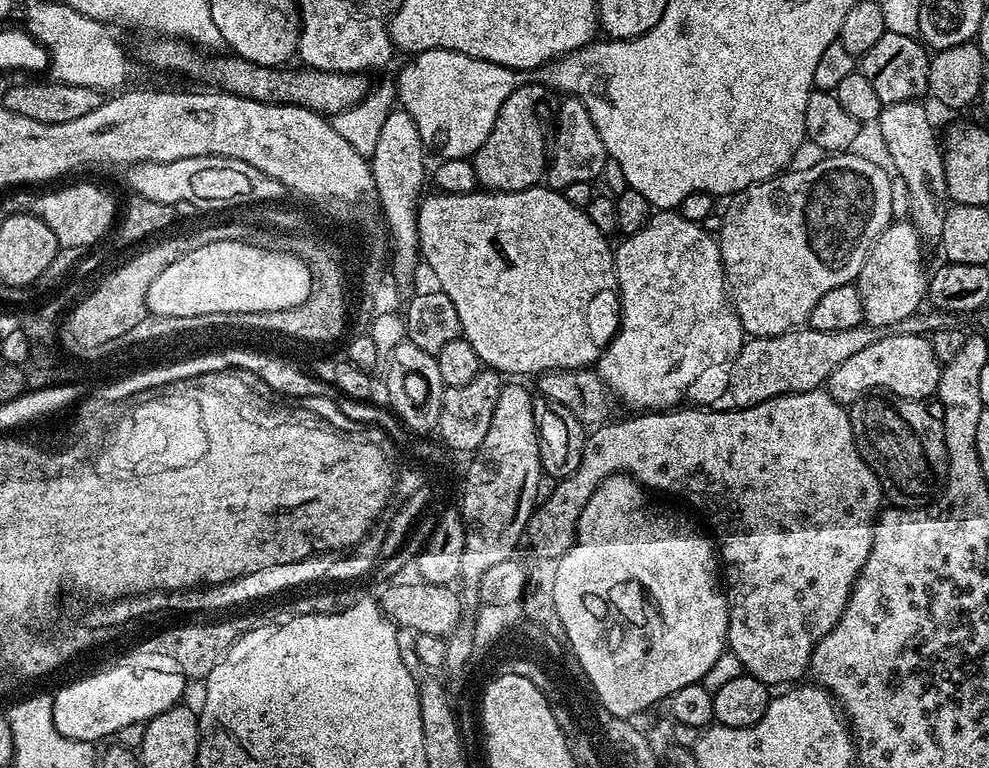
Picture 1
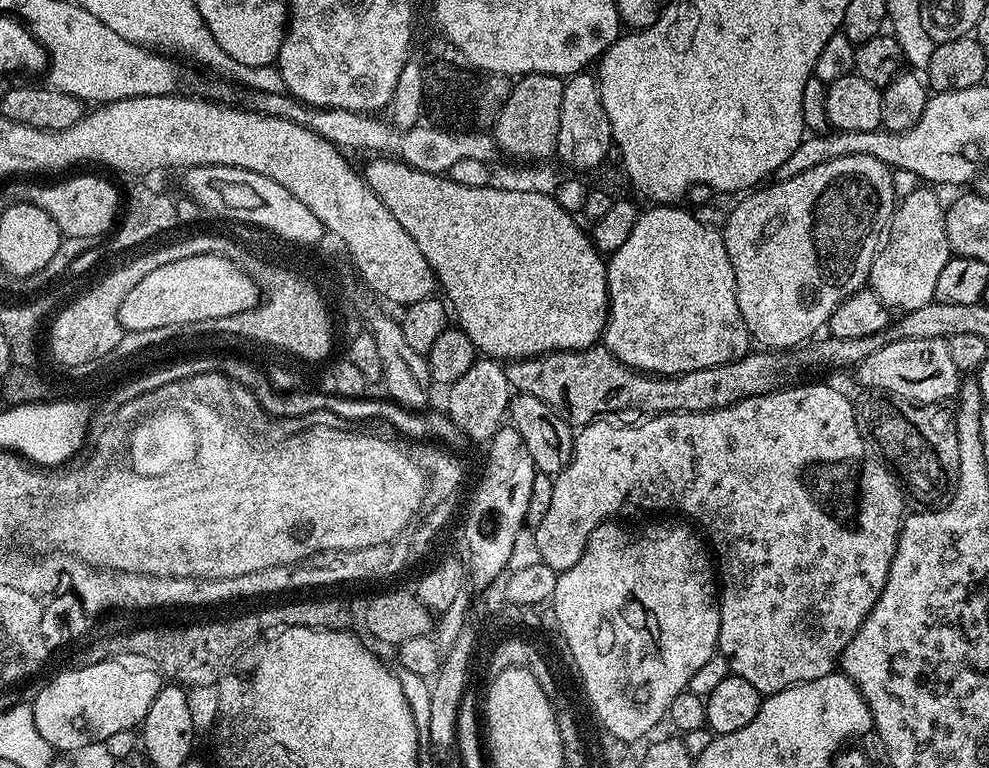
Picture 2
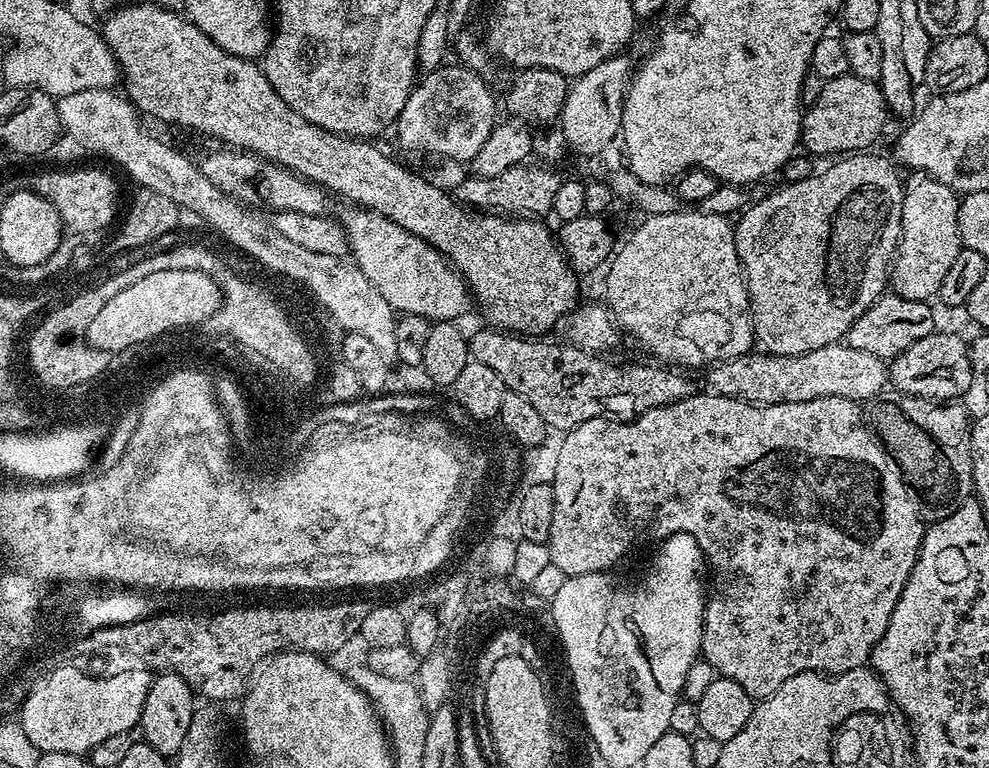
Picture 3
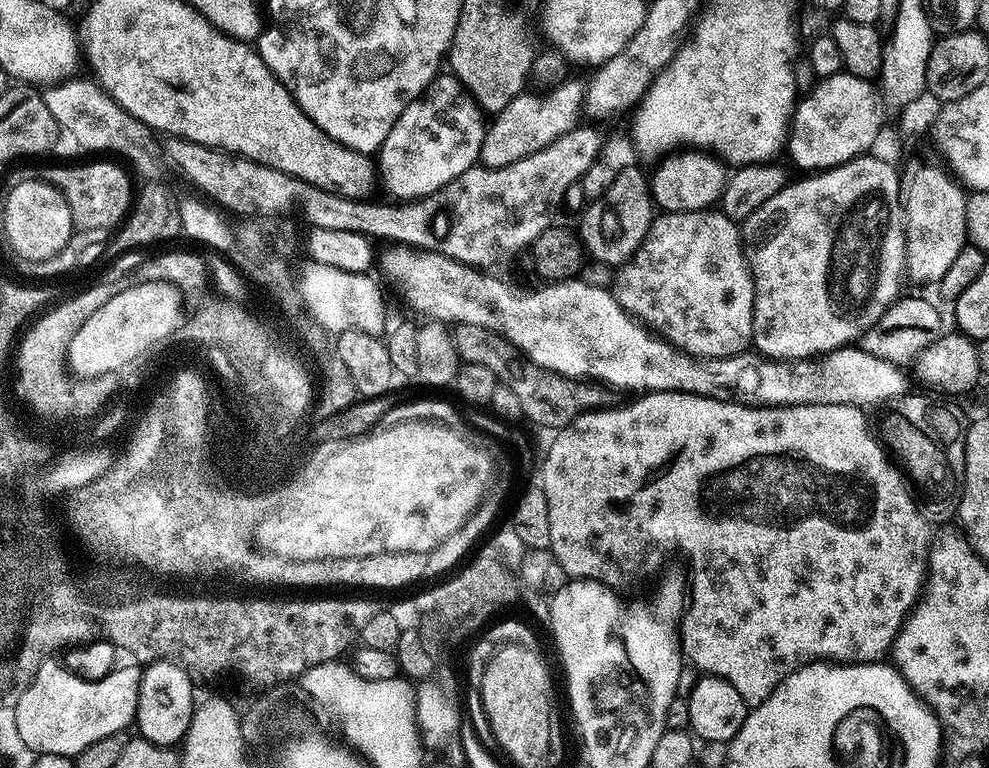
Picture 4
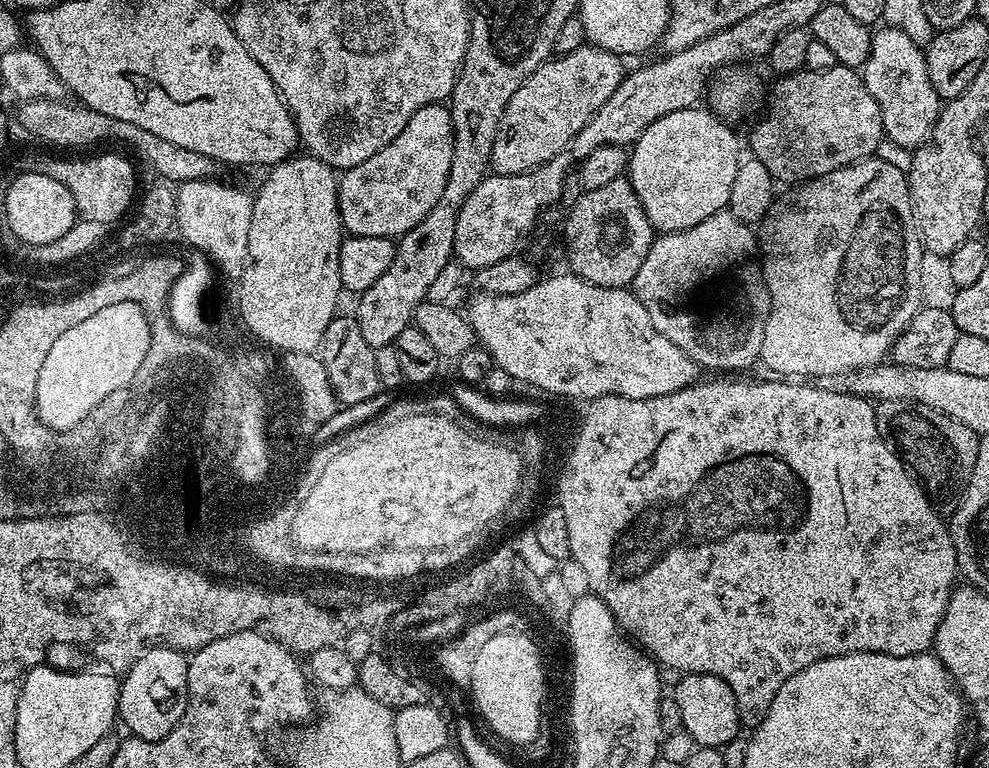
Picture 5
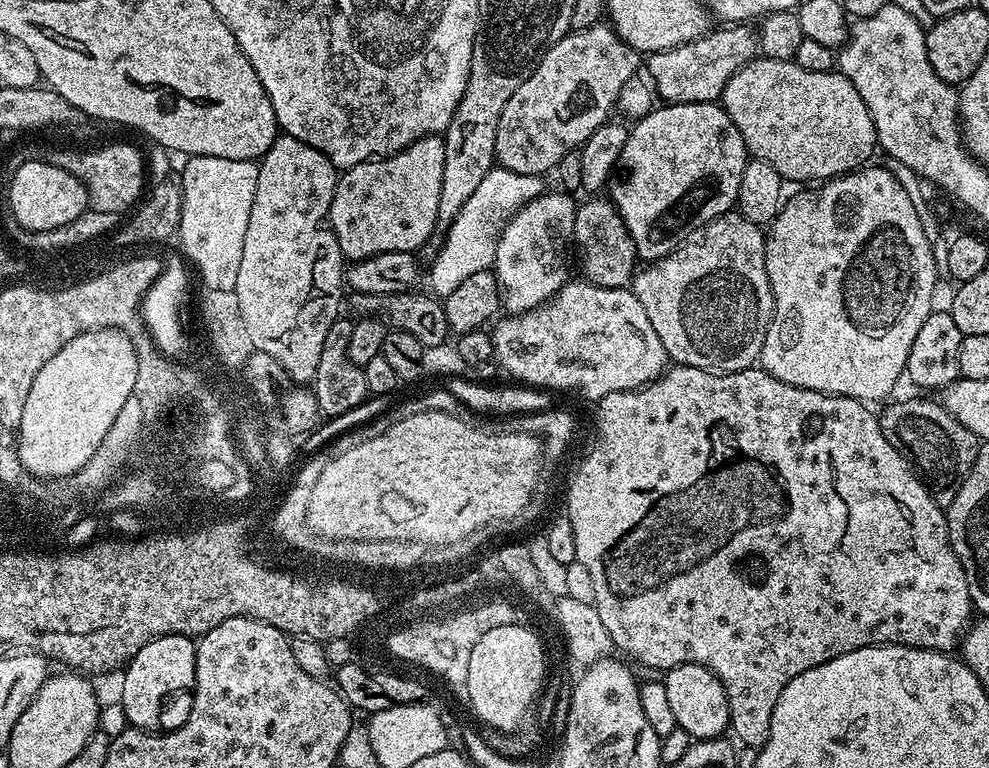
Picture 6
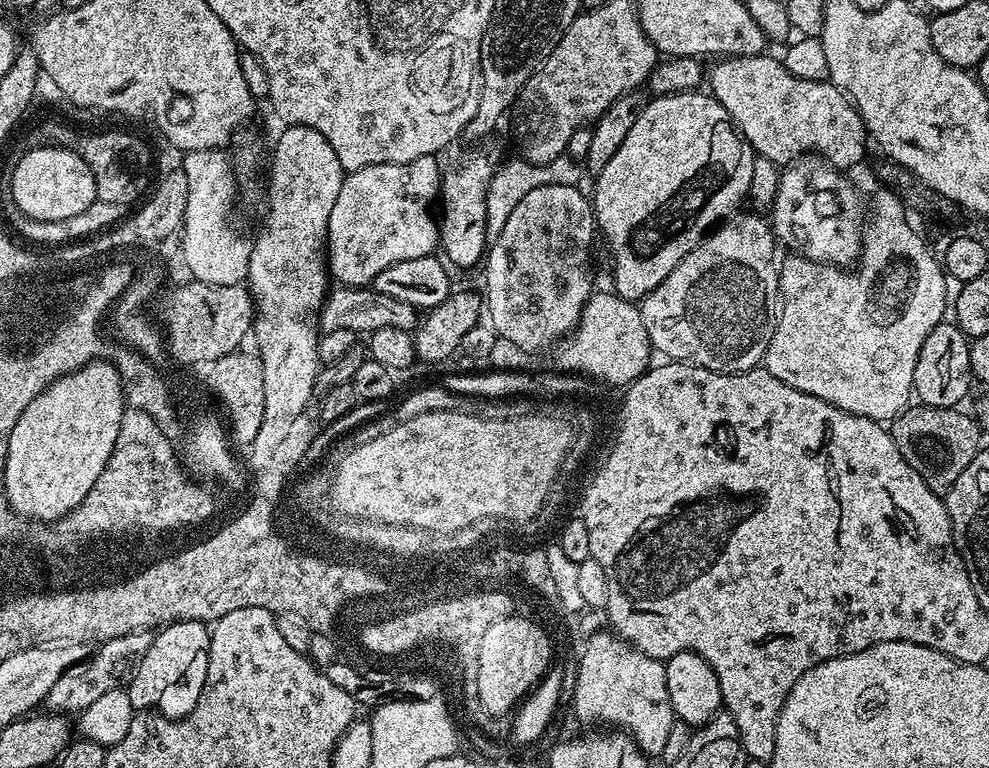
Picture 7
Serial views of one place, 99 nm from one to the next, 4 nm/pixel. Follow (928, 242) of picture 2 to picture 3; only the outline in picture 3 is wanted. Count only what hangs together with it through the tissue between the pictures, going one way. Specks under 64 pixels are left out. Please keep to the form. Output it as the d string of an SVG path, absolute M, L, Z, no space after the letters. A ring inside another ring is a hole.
M925 174L910 176L904 184L900 243L896 245L890 269L890 288L902 298L928 302L939 293L942 278L946 278L962 247L958 234L960 196L934 177Z

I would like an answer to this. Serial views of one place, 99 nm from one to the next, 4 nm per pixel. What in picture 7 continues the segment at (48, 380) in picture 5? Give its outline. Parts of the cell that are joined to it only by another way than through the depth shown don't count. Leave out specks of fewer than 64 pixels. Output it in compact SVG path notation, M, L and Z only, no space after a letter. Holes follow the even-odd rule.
M100 358L95 363L84 363L75 372L68 372L64 376L56 378L55 382L43 389L40 394L24 410L18 418L18 422L14 424L14 428L10 430L9 450L6 454L5 468L2 471L4 477L4 492L8 495L8 504L20 516L33 516L38 522L55 522L62 519L68 512L75 510L83 499L90 493L91 487L98 480L98 476L102 474L102 470L107 464L107 460L111 456L111 451L115 449L115 443L118 442L118 434L123 422L123 414L126 409L126 391L124 382L120 379L119 371L116 365L107 359Z

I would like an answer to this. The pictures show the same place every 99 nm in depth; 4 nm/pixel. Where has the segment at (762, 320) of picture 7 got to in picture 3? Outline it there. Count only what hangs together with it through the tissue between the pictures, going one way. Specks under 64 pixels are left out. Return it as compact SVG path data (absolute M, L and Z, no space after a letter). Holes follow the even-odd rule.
M683 210L678 213L654 214L653 216L645 215L642 220L644 221L629 234L628 241L625 244L623 241L615 249L612 259L603 273L603 275L605 274L605 298L603 297L603 299L611 311L612 319L616 321L617 329L624 334L629 332L650 355L657 356L657 358L652 357L657 361L668 366L683 366L685 369L700 367L703 369L705 366L719 364L721 360L733 360L753 351L754 333L752 331L752 314L748 310L748 286L744 283L744 267L740 265L740 259L736 253L736 229L733 221L727 216L702 213L699 210L693 210L693 212Z

